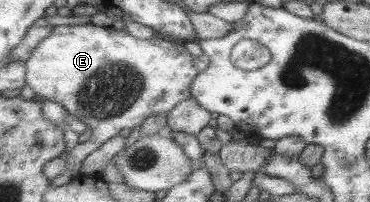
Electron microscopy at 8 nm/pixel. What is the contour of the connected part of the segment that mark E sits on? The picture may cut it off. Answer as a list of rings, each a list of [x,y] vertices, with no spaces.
[[[83,25],[53,26],[51,32],[32,48],[24,63],[24,82],[34,93],[34,99],[52,101],[60,105],[66,114],[90,128],[90,137],[76,144],[68,153],[45,163],[42,173],[49,181],[73,167],[79,169],[82,160],[102,143],[118,136],[122,129],[138,128],[150,116],[166,116],[176,103],[190,99],[190,83],[198,74],[194,59],[181,42],[171,41],[154,34],[148,39],[137,39],[125,31],[112,27]]]

